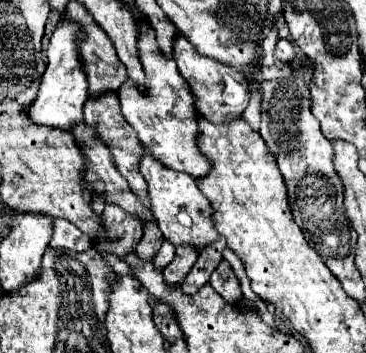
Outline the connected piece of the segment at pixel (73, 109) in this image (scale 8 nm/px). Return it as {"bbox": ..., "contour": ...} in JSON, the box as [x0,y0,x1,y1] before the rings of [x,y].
{"bbox":[27,17,89,133],"contour":[[[61,17],[61,21],[57,23],[57,29],[49,41],[49,49],[47,49],[49,65],[47,65],[45,73],[41,75],[39,95],[35,97],[31,107],[27,107],[27,119],[31,123],[47,125],[47,127],[71,133],[73,125],[83,121],[83,103],[87,101],[89,93],[87,93],[87,77],[81,71],[81,63],[79,63],[79,55],[77,55],[79,37],[81,37],[81,33],[79,33],[77,23]]]}

